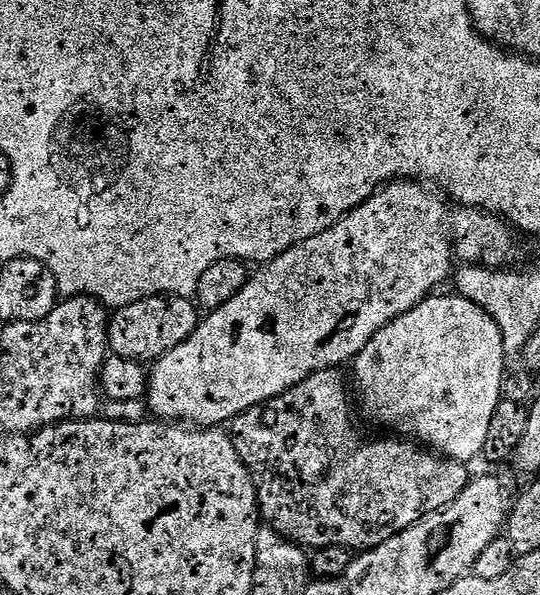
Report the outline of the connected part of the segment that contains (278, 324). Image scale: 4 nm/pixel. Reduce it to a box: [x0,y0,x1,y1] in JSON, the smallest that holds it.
[147,181,454,395]

